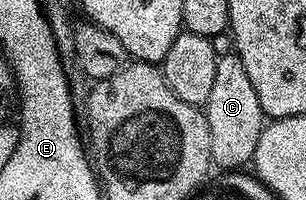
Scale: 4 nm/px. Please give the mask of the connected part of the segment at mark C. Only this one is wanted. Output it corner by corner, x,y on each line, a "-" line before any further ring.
234,53
221,54
218,58
218,70
214,72
214,85
206,114
210,125
213,164
217,168
225,167
228,173
247,168
256,158
258,137
266,126
266,116
262,105
258,105
258,93
254,93
254,85
250,85
250,77
246,77
242,61

